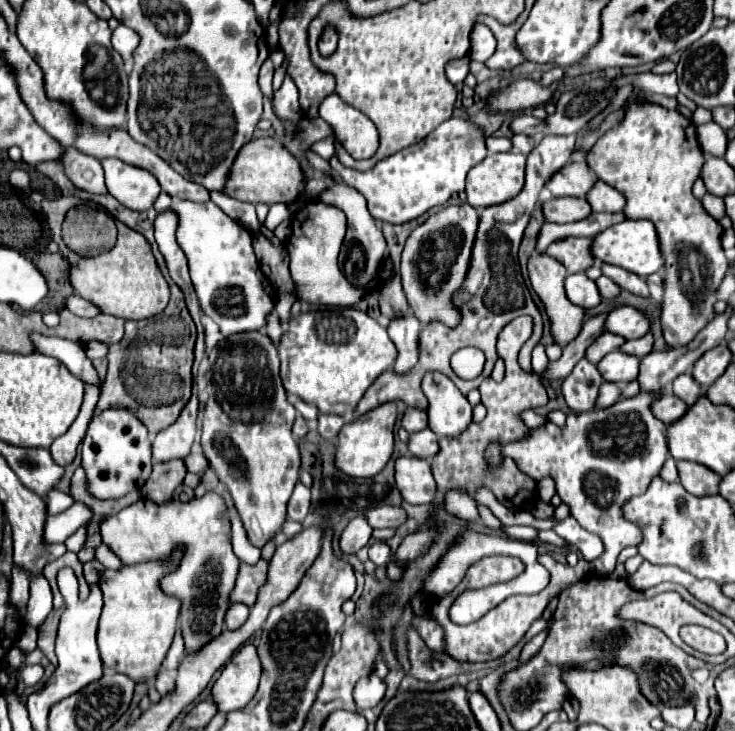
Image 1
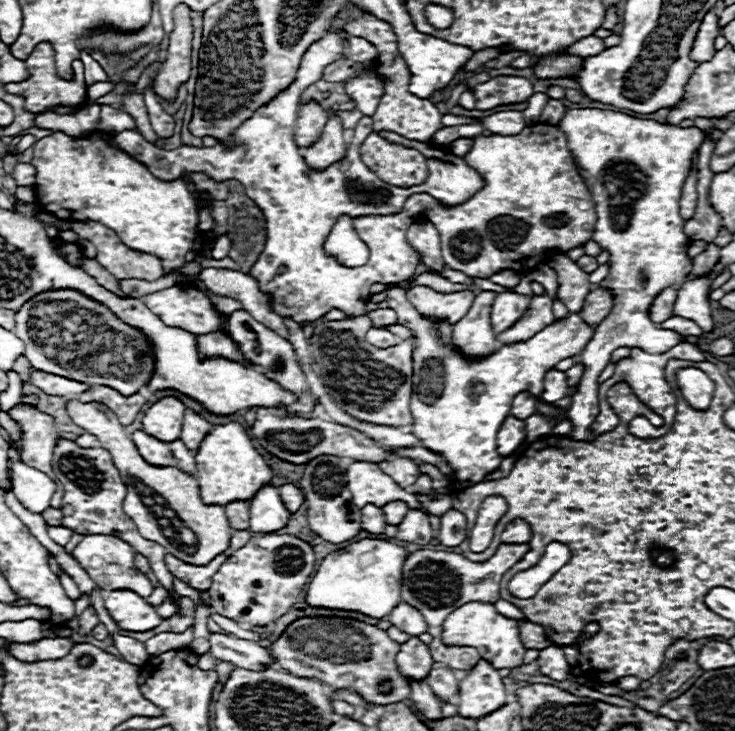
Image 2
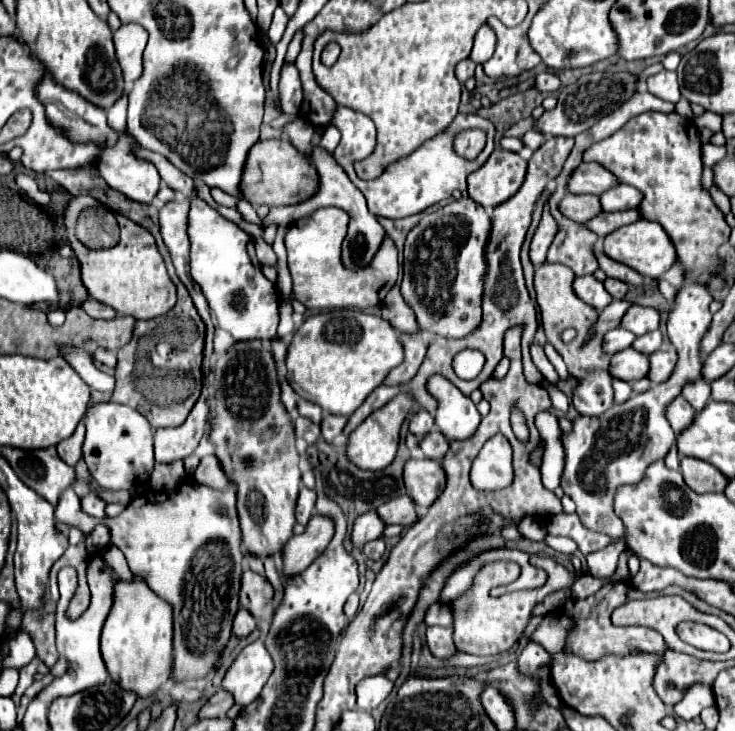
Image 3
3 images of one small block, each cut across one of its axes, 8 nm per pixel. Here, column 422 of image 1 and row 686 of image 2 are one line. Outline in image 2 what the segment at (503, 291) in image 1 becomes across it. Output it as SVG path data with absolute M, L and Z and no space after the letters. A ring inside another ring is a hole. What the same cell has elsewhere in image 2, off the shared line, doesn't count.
M306 616L294 620L272 644L270 652L276 658L278 666L288 674L302 678L318 678L334 690L354 690L366 702L386 706L394 702L404 702L410 696L408 682L398 674L396 654L400 644L388 638L386 630L378 626L358 622L354 618L340 616ZM380 680L392 680L390 694L378 694Z

